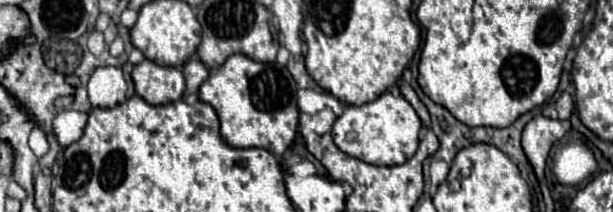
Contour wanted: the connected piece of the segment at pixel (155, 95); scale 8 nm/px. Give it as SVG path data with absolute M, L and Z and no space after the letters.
M143 60L133 68L135 92L153 106L181 100L185 92L185 76L177 66L159 66Z

